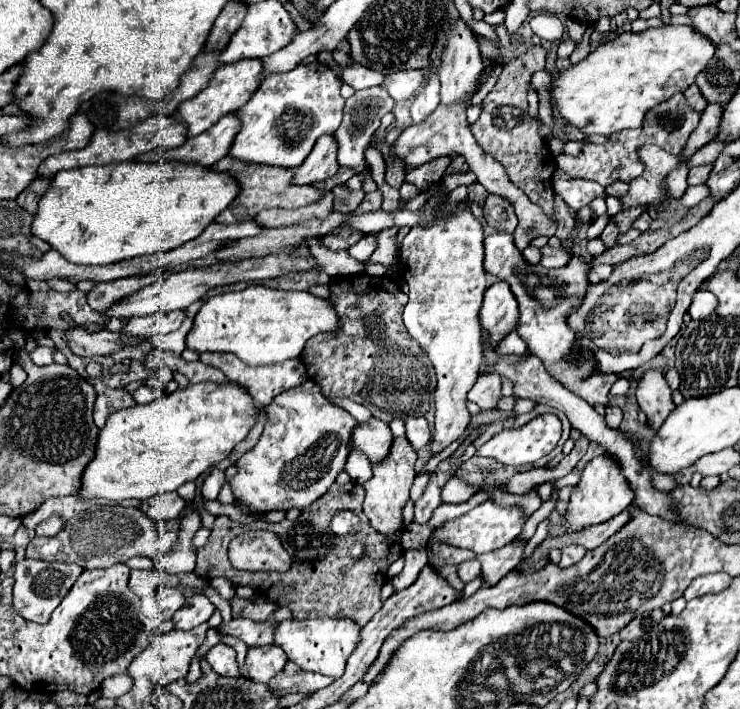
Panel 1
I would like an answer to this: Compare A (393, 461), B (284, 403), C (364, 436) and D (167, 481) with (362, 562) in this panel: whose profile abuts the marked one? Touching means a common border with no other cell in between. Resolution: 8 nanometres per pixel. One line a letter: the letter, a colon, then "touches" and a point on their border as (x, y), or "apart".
A: touches (369, 520)
B: touches (318, 497)
C: apart
D: apart

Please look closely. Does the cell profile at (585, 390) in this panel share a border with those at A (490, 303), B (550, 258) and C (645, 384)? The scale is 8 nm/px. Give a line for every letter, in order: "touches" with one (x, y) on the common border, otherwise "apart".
A: touches (515, 299)
B: touches (554, 268)
C: apart

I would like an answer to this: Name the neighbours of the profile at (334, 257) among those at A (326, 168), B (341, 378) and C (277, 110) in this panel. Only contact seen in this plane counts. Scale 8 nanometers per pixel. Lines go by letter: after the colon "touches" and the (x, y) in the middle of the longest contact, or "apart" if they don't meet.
A: apart
B: touches (348, 275)
C: apart

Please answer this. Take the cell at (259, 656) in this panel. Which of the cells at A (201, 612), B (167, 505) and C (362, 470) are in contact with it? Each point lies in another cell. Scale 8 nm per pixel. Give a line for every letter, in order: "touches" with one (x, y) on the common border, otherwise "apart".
A: apart
B: apart
C: apart

